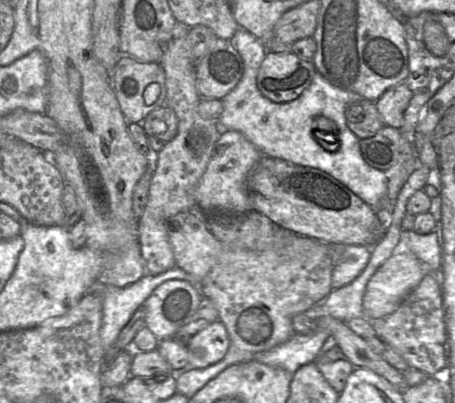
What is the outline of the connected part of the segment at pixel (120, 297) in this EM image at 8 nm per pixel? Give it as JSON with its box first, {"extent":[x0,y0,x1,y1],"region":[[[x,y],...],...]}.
{"extent":[87,266,201,351],"region":[[[177,266],[157,275],[146,273],[140,280],[124,288],[109,286],[99,280],[90,287],[87,293],[100,292],[102,295],[103,307],[100,337],[105,351],[113,346],[121,330],[127,325],[133,314],[145,302],[151,293],[163,282],[174,279],[189,282],[201,293],[201,279],[197,279]]]}

